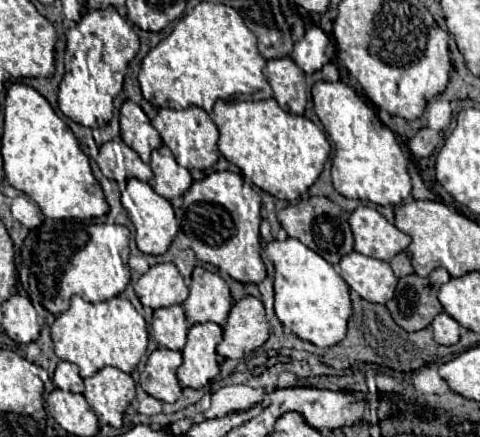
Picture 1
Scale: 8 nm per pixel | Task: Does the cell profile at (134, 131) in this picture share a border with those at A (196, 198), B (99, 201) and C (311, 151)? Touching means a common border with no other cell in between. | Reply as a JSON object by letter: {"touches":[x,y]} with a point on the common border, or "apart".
{"A":"apart","B":"apart","C":"apart"}

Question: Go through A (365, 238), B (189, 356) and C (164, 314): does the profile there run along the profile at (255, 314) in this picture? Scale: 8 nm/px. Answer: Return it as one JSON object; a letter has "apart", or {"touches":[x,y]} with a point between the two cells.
{"A":"apart","B":{"touches":[220,340]},"C":"apart"}

